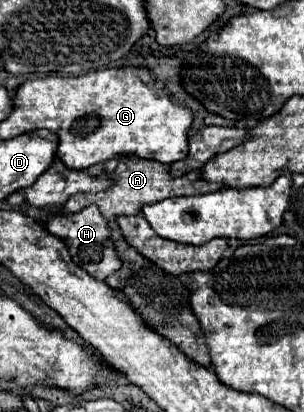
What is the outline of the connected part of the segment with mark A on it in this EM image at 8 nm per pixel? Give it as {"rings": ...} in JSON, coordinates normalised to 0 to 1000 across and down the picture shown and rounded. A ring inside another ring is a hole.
{"rings":[[[398,381],[391,386],[365,386],[359,396],[345,396],[359,425],[378,434],[378,449],[332,464],[332,468],[253,468],[240,473],[214,498],[207,512],[214,517],[247,517],[280,507],[286,498],[313,493],[332,512],[332,522],[345,532],[365,527],[391,527],[391,522],[451,522],[464,512],[470,498],[490,493],[516,493],[556,478],[595,478],[595,473],[655,473],[655,468],[694,468],[694,464],[720,464],[734,454],[734,444],[688,444],[661,430],[661,410],[628,415],[602,430],[563,430],[556,420],[556,400],[516,396],[516,391],[490,391],[490,386],[457,386],[457,381]]]}

